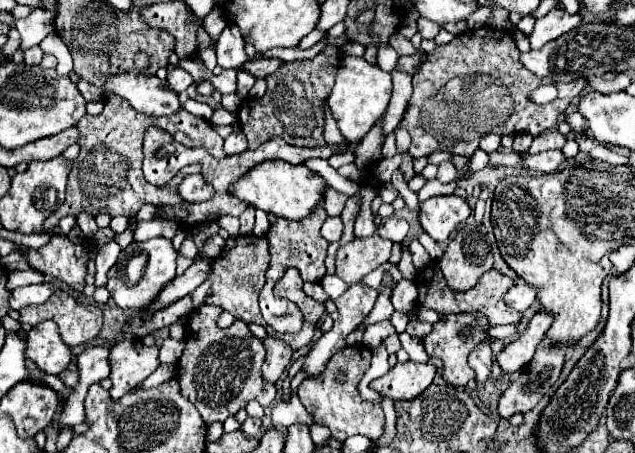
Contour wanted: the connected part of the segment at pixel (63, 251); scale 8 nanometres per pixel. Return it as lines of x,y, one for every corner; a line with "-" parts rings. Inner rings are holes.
55,232
45,246
29,248
25,258
37,272
63,280
77,292
85,288
89,256
79,242
71,242
65,234

